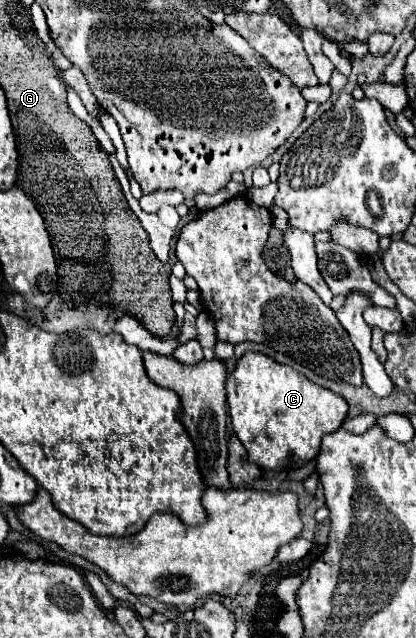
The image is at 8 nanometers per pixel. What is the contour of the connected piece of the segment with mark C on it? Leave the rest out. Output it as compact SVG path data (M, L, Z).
M248 351L238 359L234 371L226 379L226 393L228 393L232 429L246 447L248 459L252 459L252 463L256 463L260 469L270 471L294 469L302 467L308 461L314 461L320 451L322 437L336 431L348 415L348 403L344 397L312 383L292 367L276 363L272 357L258 351Z

